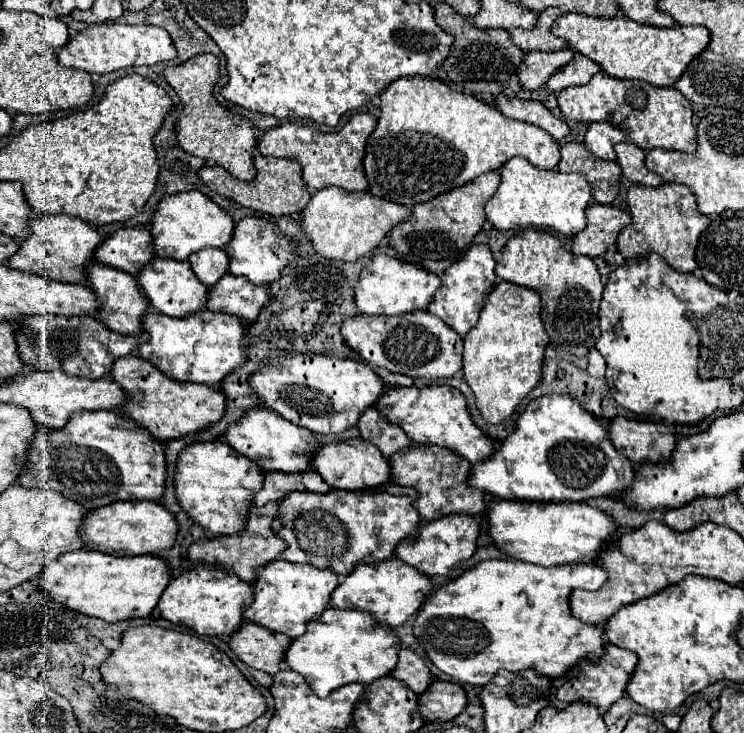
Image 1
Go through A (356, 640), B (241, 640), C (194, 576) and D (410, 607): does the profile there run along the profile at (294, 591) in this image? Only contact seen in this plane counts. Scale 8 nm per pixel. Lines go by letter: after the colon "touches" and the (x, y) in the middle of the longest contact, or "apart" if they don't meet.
A: touches (310, 622)
B: touches (269, 629)
C: touches (249, 603)
D: touches (333, 590)

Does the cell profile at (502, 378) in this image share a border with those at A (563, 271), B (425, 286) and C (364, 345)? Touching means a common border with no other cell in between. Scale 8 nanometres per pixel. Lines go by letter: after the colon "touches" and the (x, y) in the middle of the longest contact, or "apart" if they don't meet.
A: touches (540, 302)
B: apart
C: touches (462, 353)

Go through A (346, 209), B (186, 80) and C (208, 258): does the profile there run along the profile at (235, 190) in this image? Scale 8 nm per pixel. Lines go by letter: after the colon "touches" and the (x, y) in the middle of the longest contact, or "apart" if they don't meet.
A: touches (307, 203)
B: touches (235, 175)
C: apart

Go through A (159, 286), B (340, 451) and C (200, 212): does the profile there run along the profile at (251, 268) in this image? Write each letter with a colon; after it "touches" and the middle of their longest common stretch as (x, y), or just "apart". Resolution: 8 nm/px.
A: apart
B: apart
C: touches (232, 233)

